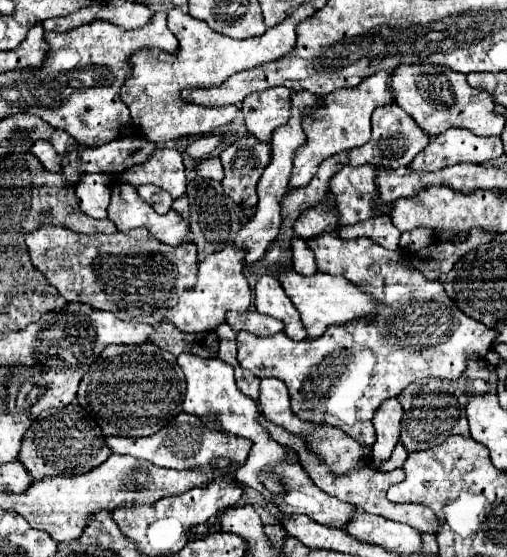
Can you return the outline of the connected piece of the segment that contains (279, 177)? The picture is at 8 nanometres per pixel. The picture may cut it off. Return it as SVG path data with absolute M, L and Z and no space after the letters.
M299 91L299 93L293 93L293 99L291 99L291 119L287 125L279 127L275 133L273 133L273 139L271 139L271 163L269 167L265 169L259 185L257 185L257 193L259 193L259 203L257 203L257 209L255 209L255 215L251 217L251 221L247 225L241 227L239 235L237 235L237 241L235 245L237 247L247 247L247 255L245 255L245 263L247 265L253 265L257 259L261 259L265 255L265 251L269 249L269 245L277 239L279 231L281 231L281 199L287 191L287 181L289 181L289 175L291 175L291 167L293 167L293 153L297 147L301 147L305 143L305 133L301 129L301 121L299 121L299 115L305 115L305 113L311 113L313 107L319 103L319 97L309 93L309 91Z

